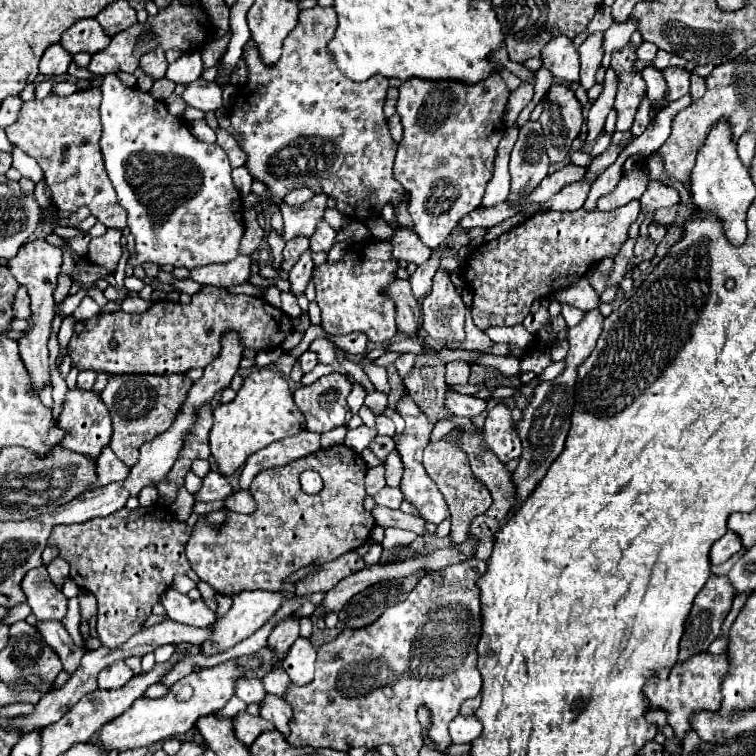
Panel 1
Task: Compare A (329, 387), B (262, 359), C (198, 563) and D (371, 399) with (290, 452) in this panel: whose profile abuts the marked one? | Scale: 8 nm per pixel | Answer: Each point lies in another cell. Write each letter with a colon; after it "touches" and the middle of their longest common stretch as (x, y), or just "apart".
A: touches (311, 431)
B: apart
C: touches (282, 465)
D: apart

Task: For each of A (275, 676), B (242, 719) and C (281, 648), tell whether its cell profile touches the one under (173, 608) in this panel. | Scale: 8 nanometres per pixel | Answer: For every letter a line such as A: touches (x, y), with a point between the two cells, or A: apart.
A: apart
B: apart
C: apart

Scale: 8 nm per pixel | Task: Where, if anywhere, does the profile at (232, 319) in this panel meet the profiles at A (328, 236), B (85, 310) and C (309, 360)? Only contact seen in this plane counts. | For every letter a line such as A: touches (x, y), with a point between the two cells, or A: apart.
A: apart
B: touches (89, 318)
C: apart

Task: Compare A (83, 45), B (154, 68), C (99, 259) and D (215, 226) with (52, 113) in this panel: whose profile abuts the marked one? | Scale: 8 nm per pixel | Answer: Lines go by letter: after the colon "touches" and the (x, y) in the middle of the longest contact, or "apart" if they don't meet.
A: apart
B: apart
C: touches (115, 227)
D: touches (104, 162)

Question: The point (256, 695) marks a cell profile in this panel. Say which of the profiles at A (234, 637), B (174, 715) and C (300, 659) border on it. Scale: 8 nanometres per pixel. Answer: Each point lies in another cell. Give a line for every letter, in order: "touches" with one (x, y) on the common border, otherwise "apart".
A: apart
B: touches (235, 680)
C: apart

